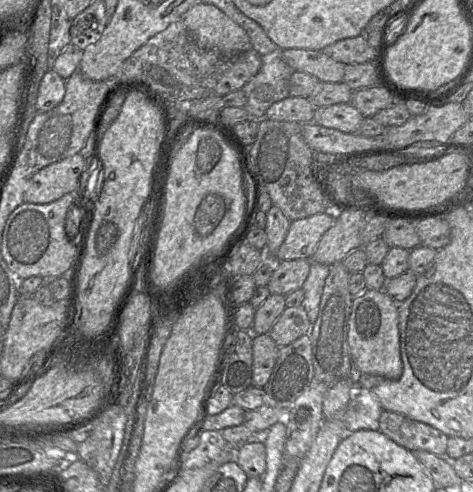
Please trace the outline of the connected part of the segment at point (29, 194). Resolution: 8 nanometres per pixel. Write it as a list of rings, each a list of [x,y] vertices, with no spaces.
[[[79,153],[50,164],[36,172],[24,192],[24,202],[48,204],[65,194],[76,192],[79,178],[86,170],[87,160]]]

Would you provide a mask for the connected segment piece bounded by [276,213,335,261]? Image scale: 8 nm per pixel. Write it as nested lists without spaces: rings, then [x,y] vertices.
[[[327,213],[291,221],[287,236],[276,253],[276,260],[311,259],[322,236],[334,223],[334,217]]]

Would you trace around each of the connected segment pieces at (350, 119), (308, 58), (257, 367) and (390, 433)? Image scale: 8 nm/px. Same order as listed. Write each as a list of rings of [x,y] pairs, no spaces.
[[[351,103],[319,107],[314,112],[314,122],[344,133],[358,133],[363,118]]]
[[[286,49],[282,51],[282,56],[294,71],[310,73],[322,82],[340,83],[344,80],[346,64],[323,51]]]
[[[269,333],[256,335],[252,340],[252,385],[264,387],[278,358],[279,347]]]
[[[383,410],[379,431],[409,451],[427,451],[446,456],[448,436],[430,425],[402,414]]]

